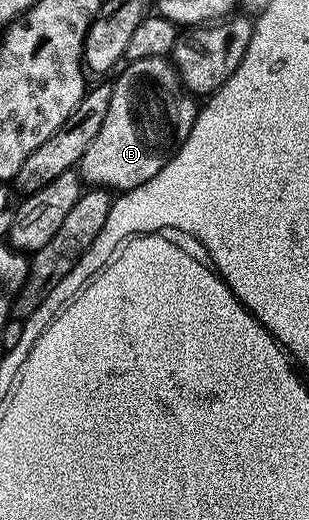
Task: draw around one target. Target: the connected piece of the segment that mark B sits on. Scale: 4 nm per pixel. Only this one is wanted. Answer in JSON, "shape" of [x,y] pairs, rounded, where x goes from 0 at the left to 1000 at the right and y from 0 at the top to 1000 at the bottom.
{"shape":[[[544,113],[437,115],[414,127],[421,131],[366,162],[346,235],[333,235],[320,265],[294,273],[294,288],[282,288],[256,317],[256,337],[278,356],[350,363],[366,373],[401,373],[489,350],[489,342],[528,327],[534,312],[586,287],[592,273],[618,265],[644,217],[641,187],[608,175],[583,140]]]}

